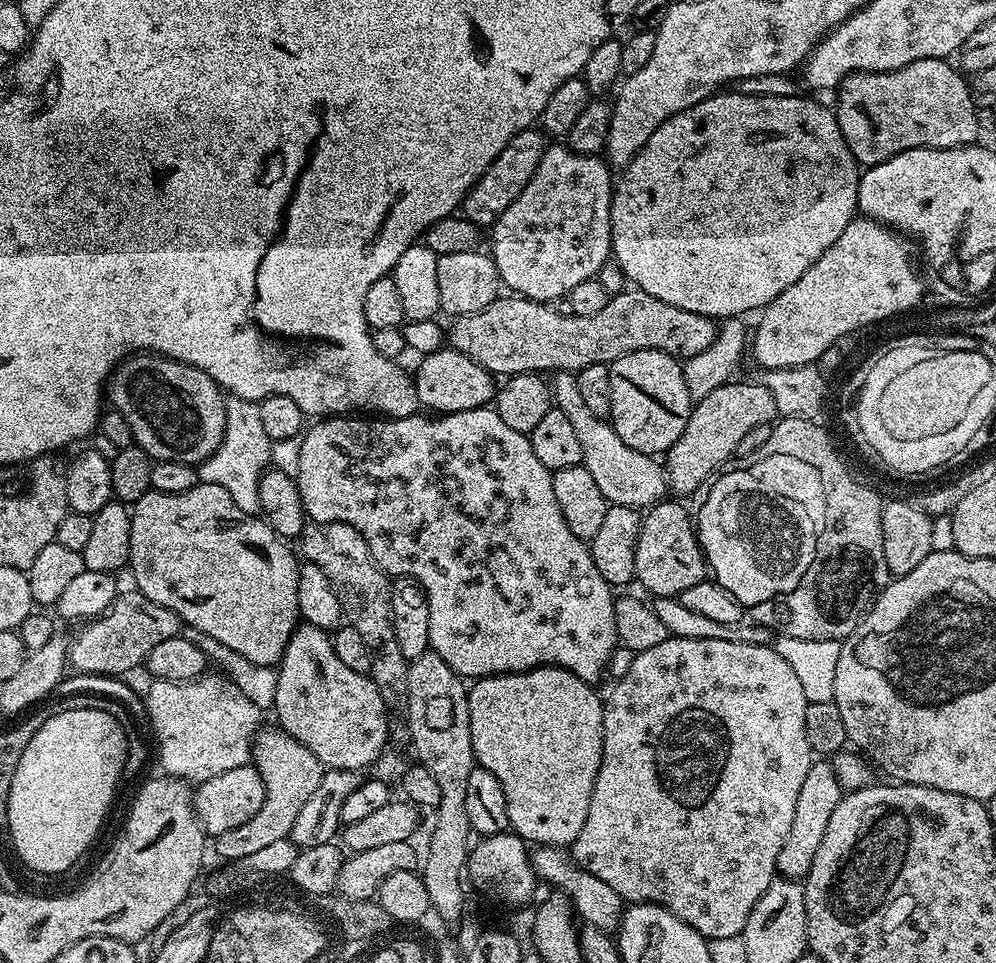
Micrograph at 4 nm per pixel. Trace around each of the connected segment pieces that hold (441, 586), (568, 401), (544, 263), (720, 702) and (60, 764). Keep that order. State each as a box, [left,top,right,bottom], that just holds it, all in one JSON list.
[[294,406,618,686],[551,372,670,510],[490,143,614,302],[570,636,814,942],[6,710,129,872]]

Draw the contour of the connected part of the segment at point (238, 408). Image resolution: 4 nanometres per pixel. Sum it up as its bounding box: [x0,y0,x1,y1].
[198,396,274,516]

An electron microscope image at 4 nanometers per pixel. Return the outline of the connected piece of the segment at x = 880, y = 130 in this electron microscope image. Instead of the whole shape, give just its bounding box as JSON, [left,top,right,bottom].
[834,58,980,166]

